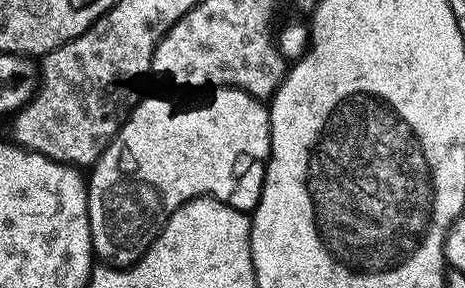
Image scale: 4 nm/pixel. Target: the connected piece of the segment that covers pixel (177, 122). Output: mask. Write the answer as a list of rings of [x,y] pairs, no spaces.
[[[220,87],[212,90],[208,99],[200,103],[191,103],[188,107],[182,107],[163,95],[151,95],[140,98],[139,104],[134,107],[131,114],[123,122],[123,128],[112,137],[111,143],[101,153],[101,157],[90,168],[87,184],[87,216],[89,217],[89,229],[91,230],[91,250],[94,258],[100,264],[120,269],[131,267],[140,257],[151,248],[151,243],[159,236],[161,228],[167,223],[167,219],[182,203],[188,203],[196,197],[207,196],[220,201],[226,201],[233,209],[244,213],[254,212],[259,198],[263,192],[263,182],[267,176],[267,161],[271,157],[271,112],[265,106],[262,98],[251,95],[239,87]]]

